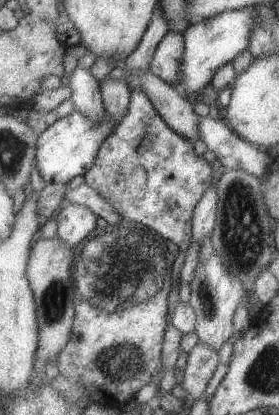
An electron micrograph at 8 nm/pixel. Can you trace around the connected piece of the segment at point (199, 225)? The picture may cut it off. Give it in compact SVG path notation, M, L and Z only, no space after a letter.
M216 184L209 186L198 200L192 210L192 231L191 240L196 245L201 246L205 238L210 238L216 217Z

